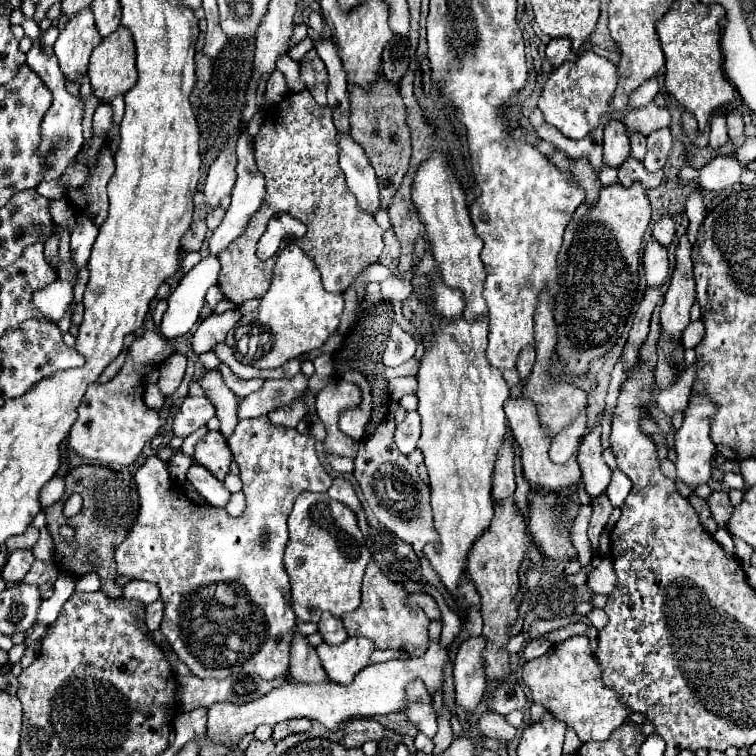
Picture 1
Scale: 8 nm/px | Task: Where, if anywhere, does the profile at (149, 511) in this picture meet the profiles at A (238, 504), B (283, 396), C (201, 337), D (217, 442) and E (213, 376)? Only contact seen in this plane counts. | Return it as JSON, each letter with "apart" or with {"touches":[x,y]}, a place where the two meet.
{"A":{"touches":[243,510]},"B":{"touches":[253,417]},"C":"apart","D":{"touches":[229,449]},"E":{"touches":[233,429]}}

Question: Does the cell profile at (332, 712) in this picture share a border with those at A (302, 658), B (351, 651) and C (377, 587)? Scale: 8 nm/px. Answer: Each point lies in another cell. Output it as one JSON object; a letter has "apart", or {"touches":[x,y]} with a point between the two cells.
{"A":{"touches":[308,683]},"B":{"touches":[353,678]},"C":{"touches":[423,652]}}

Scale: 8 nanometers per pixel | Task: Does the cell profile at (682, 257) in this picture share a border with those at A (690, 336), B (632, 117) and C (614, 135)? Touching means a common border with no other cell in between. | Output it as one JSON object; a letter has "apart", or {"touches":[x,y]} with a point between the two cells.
{"A":{"touches":[684,330]},"B":"apart","C":"apart"}

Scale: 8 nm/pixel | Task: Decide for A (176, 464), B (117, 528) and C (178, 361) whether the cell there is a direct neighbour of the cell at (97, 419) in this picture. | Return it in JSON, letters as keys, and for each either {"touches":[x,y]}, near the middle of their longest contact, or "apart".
{"A":"apart","B":{"touches":[103,465]},"C":{"touches":[166,359]}}

